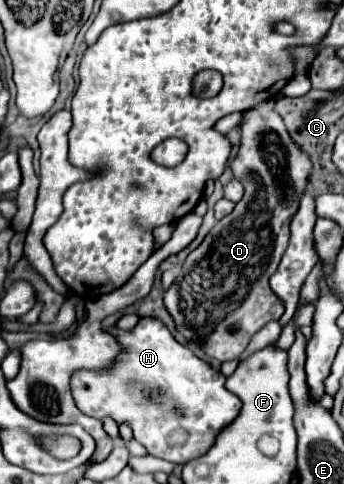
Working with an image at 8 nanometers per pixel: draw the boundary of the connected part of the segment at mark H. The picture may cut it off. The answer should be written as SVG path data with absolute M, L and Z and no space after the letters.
M139 317L137 325L131 331L123 331L119 327L109 327L107 333L119 341L121 353L115 357L113 365L107 369L79 369L71 377L71 395L77 407L99 421L111 417L117 425L127 423L133 429L135 441L139 441L149 455L171 461L175 465L185 465L197 457L201 457L215 441L215 435L229 425L241 409L239 397L225 389L225 375L215 371L207 361L199 359L191 349L177 343L177 339L169 333L157 317Z

